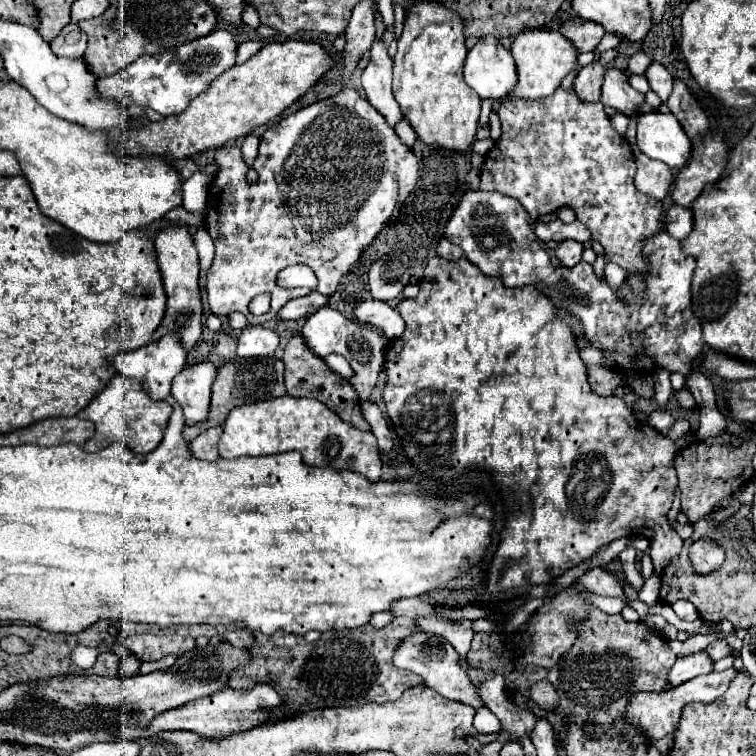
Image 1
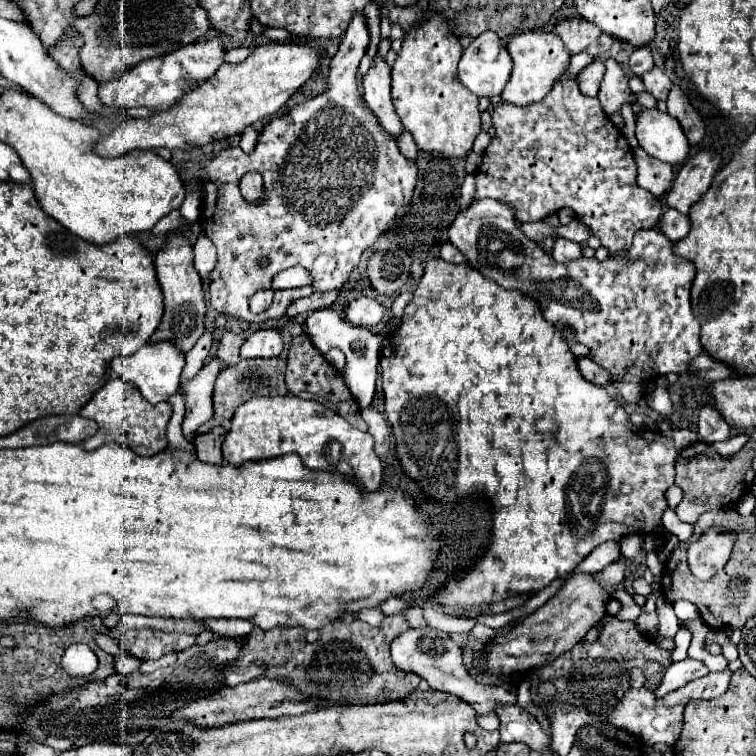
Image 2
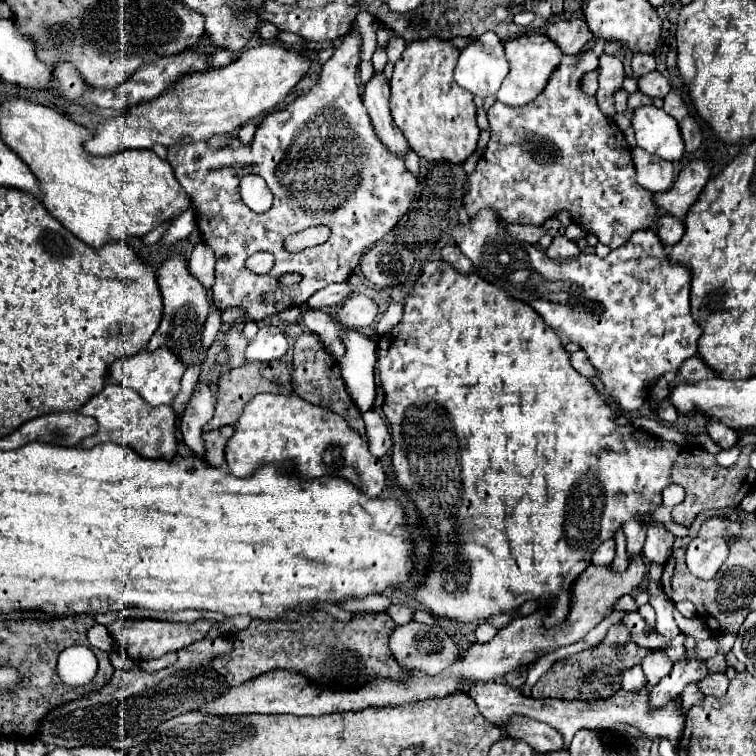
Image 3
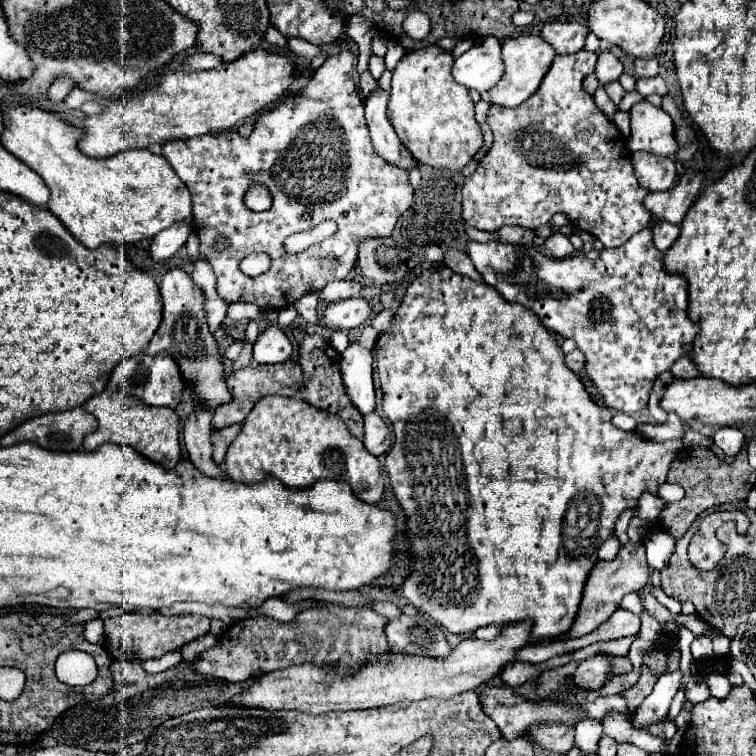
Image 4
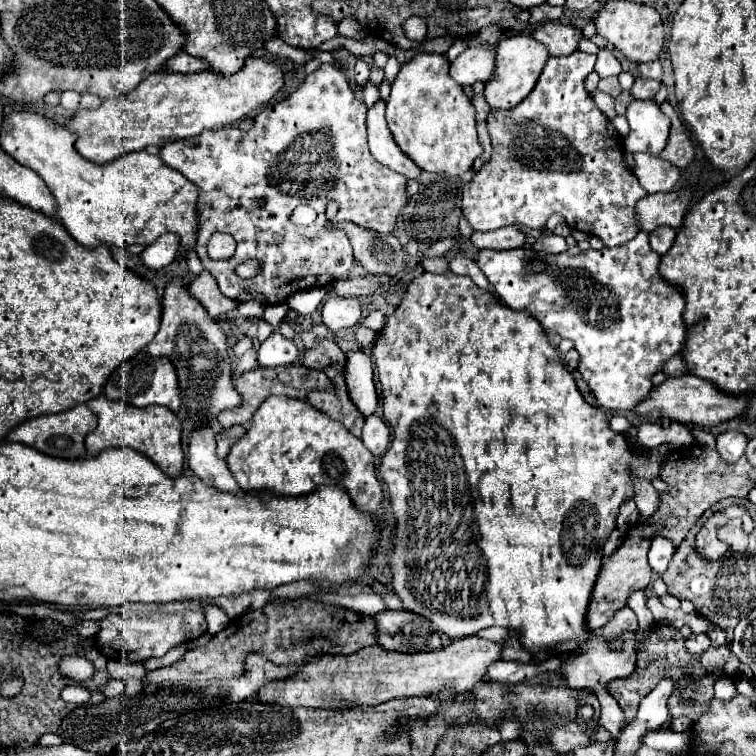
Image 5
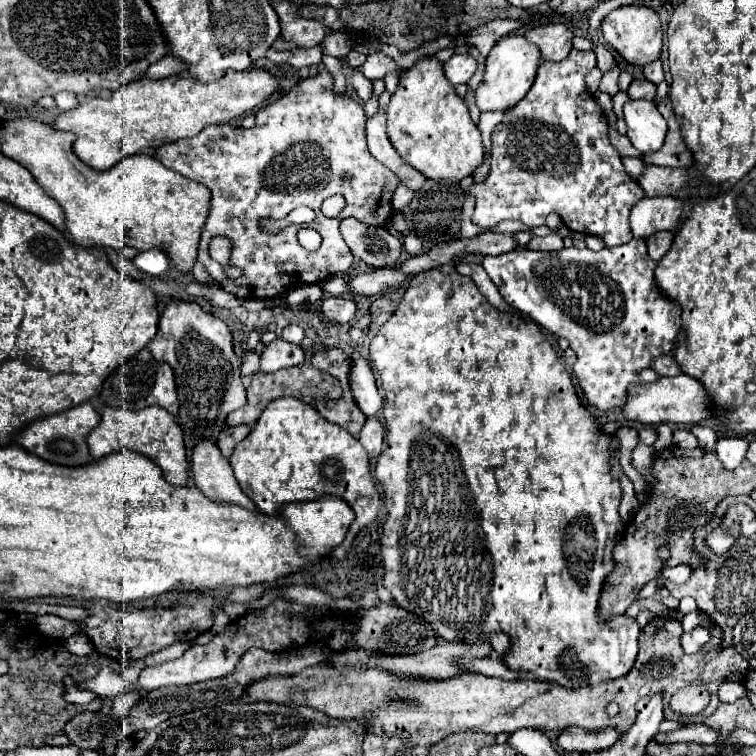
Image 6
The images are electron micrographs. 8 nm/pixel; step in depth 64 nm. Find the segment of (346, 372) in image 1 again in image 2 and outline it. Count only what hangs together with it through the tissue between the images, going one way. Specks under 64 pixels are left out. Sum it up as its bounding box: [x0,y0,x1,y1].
[325,348,345,372]

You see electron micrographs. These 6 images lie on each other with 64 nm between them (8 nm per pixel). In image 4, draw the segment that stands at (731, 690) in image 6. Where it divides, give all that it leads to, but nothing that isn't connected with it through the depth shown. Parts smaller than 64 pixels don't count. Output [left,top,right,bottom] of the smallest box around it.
[706,672,732,700]

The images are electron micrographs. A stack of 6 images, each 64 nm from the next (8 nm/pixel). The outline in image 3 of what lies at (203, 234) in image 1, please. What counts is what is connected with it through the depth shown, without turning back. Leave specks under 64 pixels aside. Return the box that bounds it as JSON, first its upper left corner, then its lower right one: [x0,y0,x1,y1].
[188,242,216,290]

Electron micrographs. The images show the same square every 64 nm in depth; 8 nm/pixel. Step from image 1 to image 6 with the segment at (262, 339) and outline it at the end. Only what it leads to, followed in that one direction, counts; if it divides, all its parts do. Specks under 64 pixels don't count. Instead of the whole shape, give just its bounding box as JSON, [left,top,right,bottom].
[260,336,304,372]

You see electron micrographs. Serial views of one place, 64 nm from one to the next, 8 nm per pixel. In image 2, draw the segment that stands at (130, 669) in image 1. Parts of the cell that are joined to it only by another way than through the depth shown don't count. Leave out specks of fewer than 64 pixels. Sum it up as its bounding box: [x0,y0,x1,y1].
[116,652,140,676]

